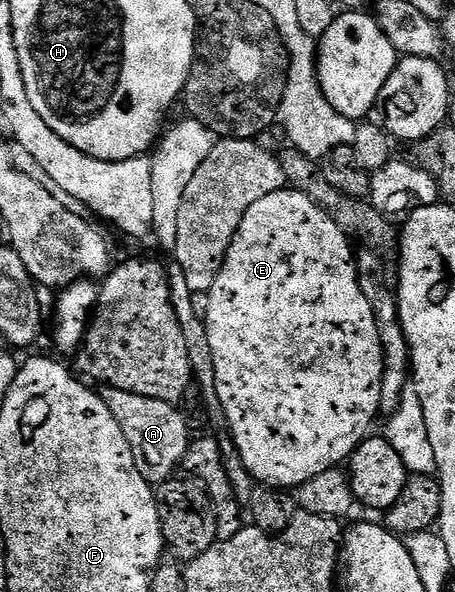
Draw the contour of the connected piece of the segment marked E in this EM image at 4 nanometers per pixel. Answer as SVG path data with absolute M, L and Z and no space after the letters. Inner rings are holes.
M277 190L264 196L264 200L256 200L256 204L252 204L252 208L244 212L244 220L240 220L240 228L220 268L220 276L216 276L216 284L212 284L212 288L205 295L204 317L208 344L212 348L212 364L216 368L216 392L220 396L220 410L221 413L226 413L230 434L234 437L231 438L232 444L240 452L240 460L246 471L253 476L255 483L279 488L297 488L312 480L312 476L320 476L320 472L341 467L362 443L363 438L371 433L370 425L373 424L374 417L379 417L385 358L382 355L373 308L360 288L355 253L351 239L338 227L336 220L327 210L322 210L307 194L301 194L299 190Z

